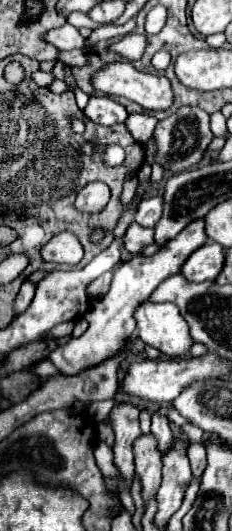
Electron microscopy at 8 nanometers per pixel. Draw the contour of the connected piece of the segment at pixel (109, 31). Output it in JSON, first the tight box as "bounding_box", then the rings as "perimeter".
{"bounding_box":[83,19,136,52],"perimeter":[[[131,19],[121,26],[106,25],[95,29],[90,37],[86,39],[83,50],[85,52],[87,52],[87,50],[90,51],[91,47],[93,47],[99,41],[108,40],[109,38],[117,36],[125,36],[131,33],[135,27],[136,21],[135,19]]]}

